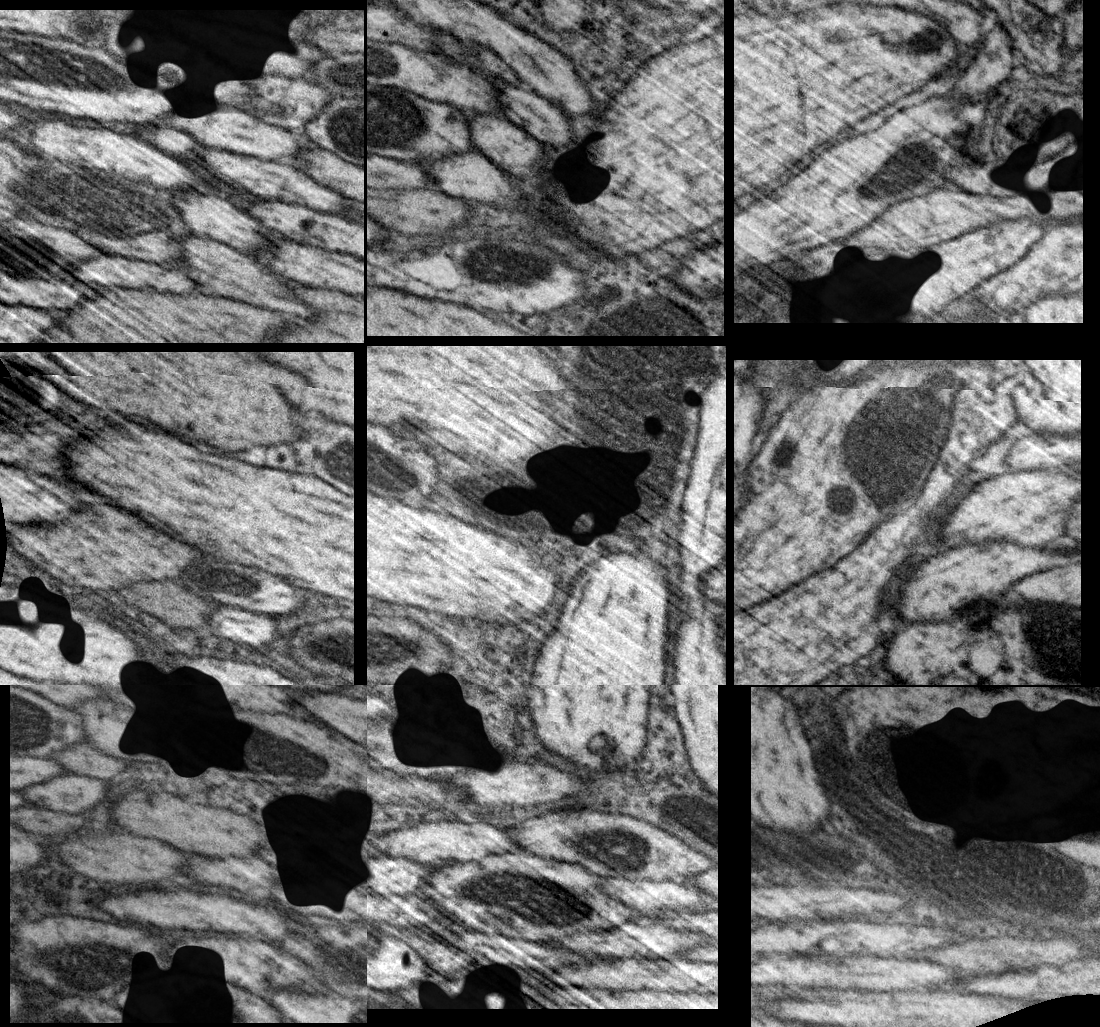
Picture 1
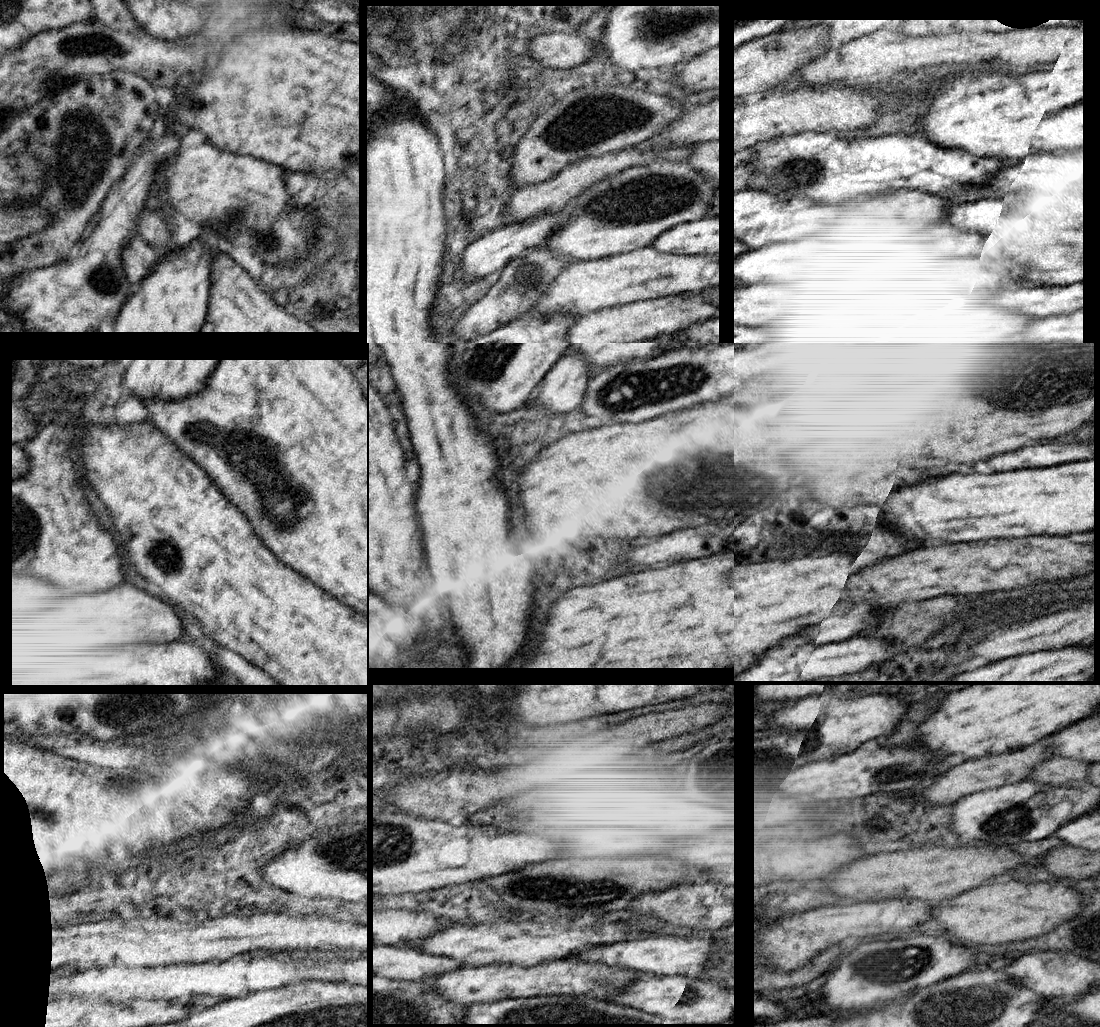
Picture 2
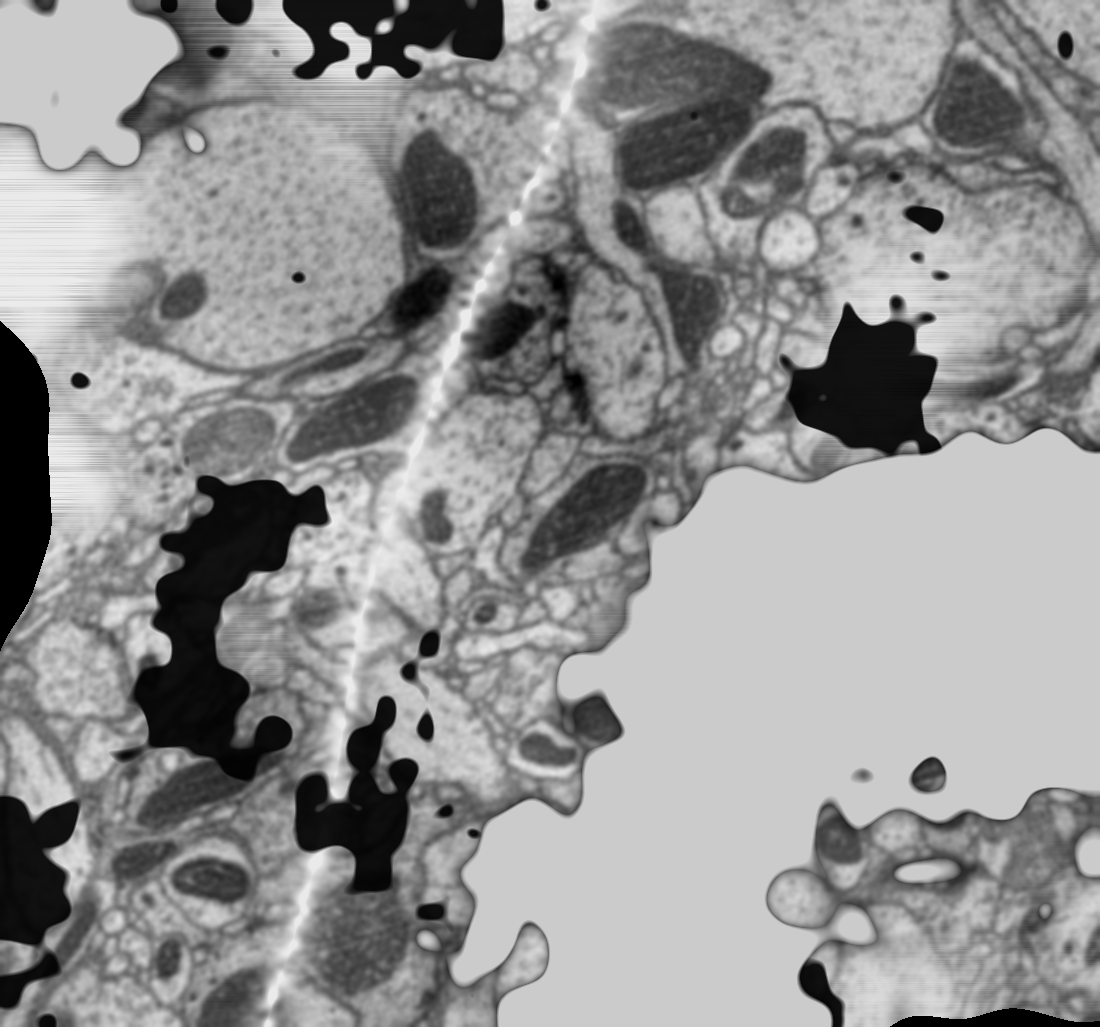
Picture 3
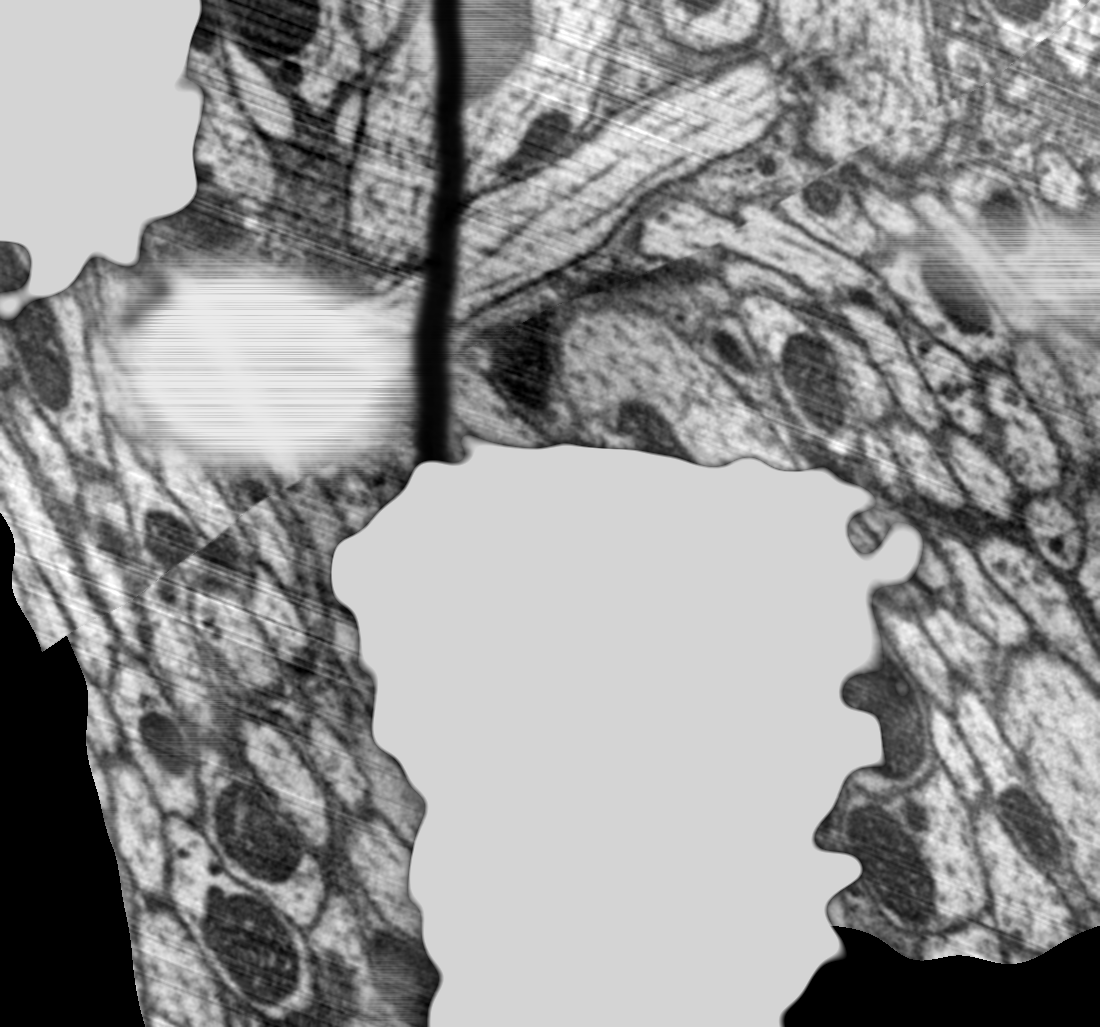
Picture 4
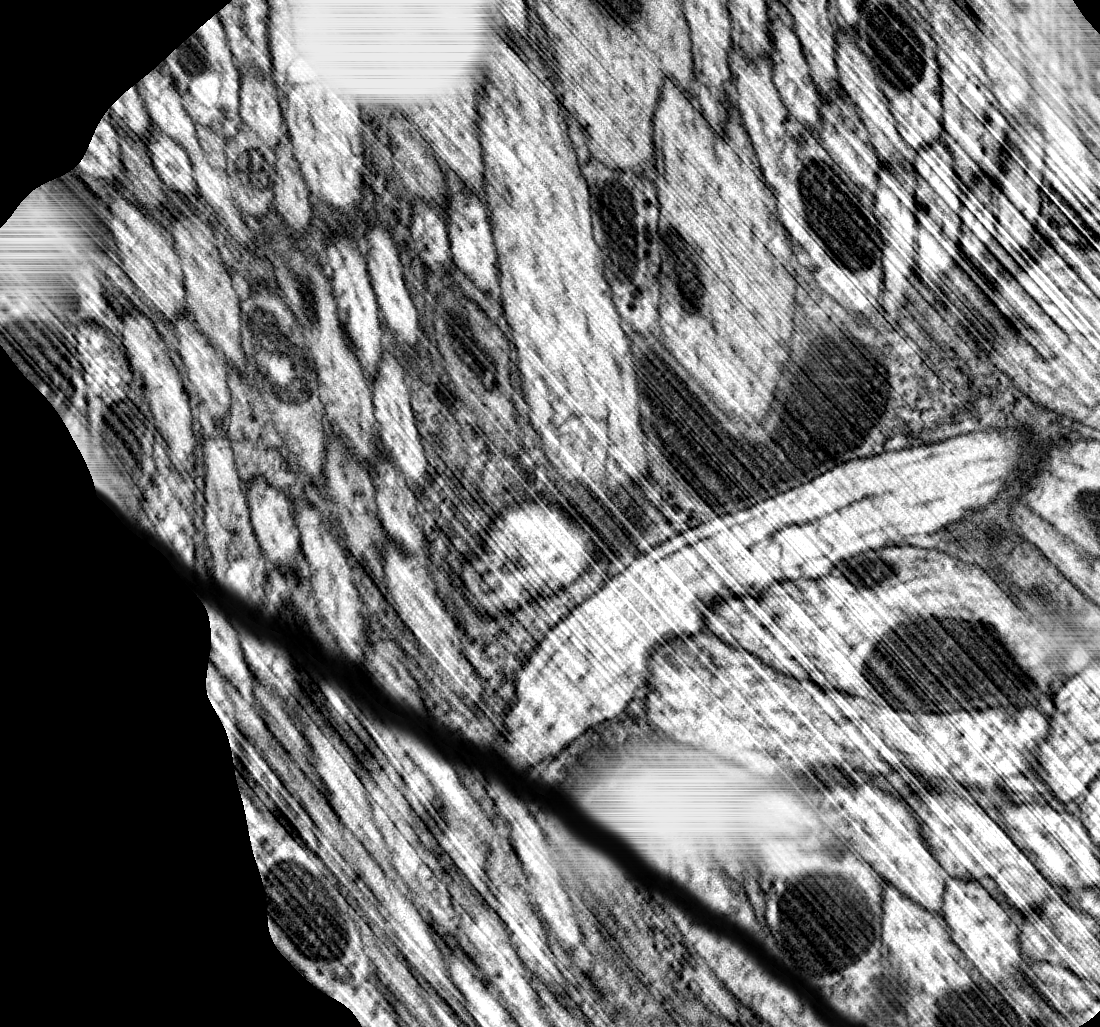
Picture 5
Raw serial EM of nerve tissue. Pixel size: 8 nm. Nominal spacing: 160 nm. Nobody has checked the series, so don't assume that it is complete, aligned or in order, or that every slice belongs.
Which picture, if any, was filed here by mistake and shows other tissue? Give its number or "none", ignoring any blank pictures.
3

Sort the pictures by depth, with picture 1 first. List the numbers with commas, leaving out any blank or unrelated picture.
1, 5, 4, 2

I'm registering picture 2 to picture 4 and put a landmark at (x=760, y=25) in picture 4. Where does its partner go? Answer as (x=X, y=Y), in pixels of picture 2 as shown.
(x=353, y=213)

